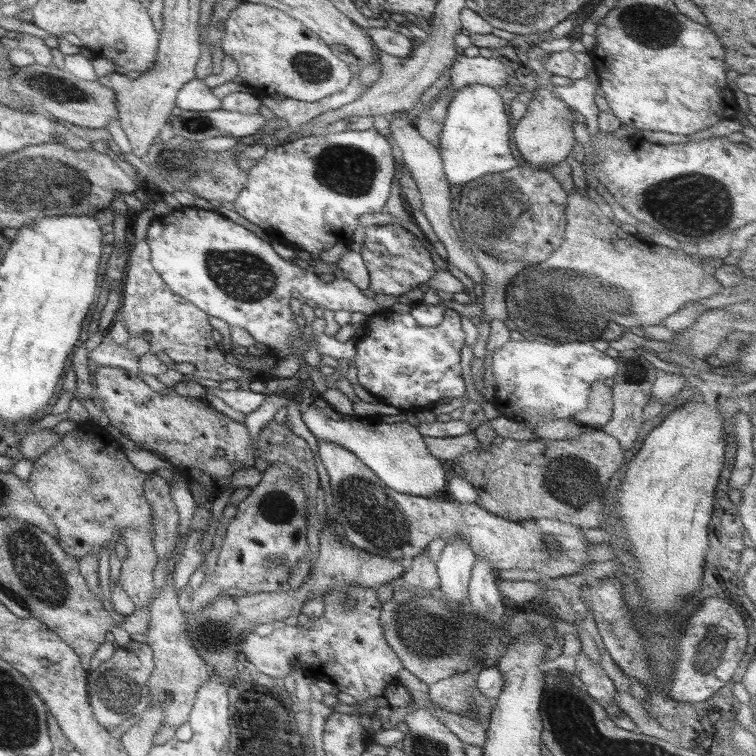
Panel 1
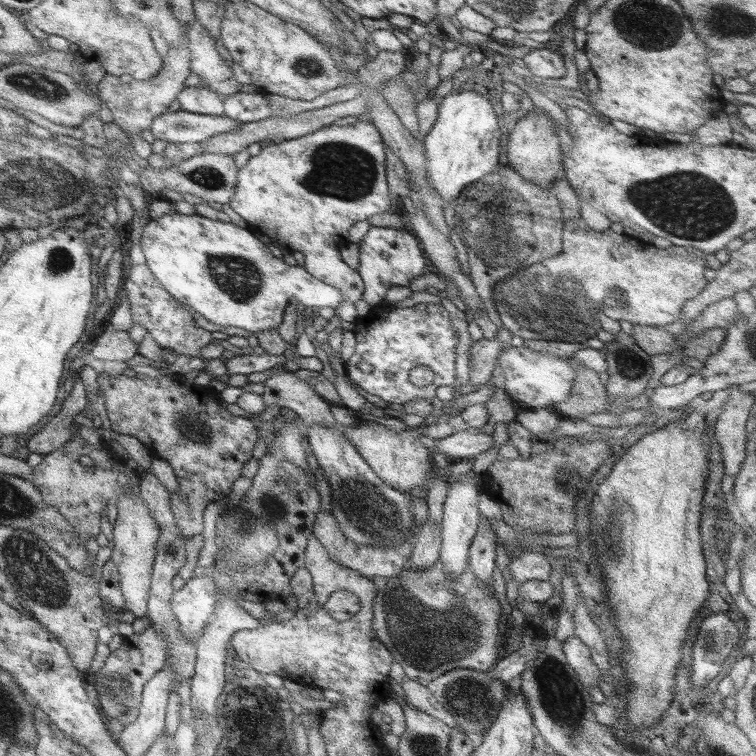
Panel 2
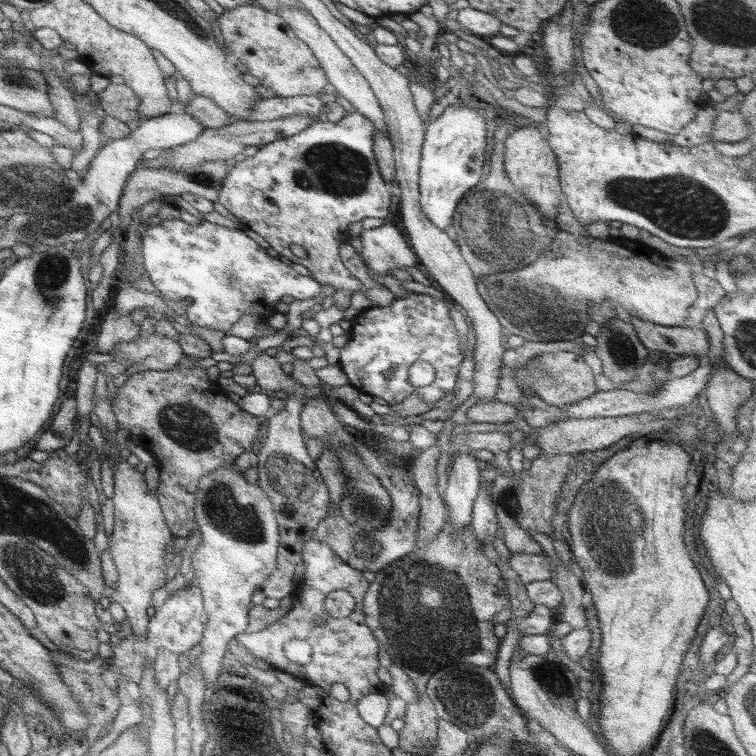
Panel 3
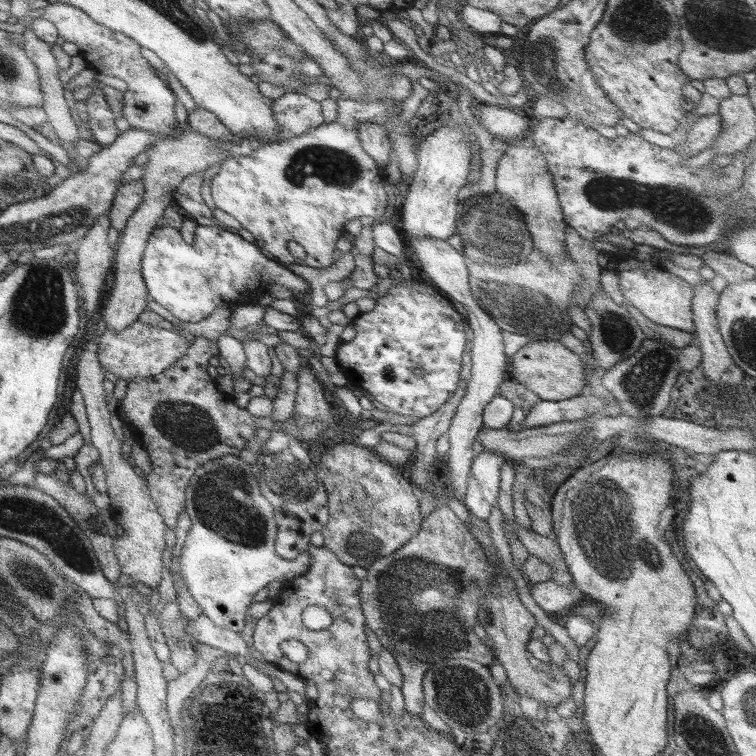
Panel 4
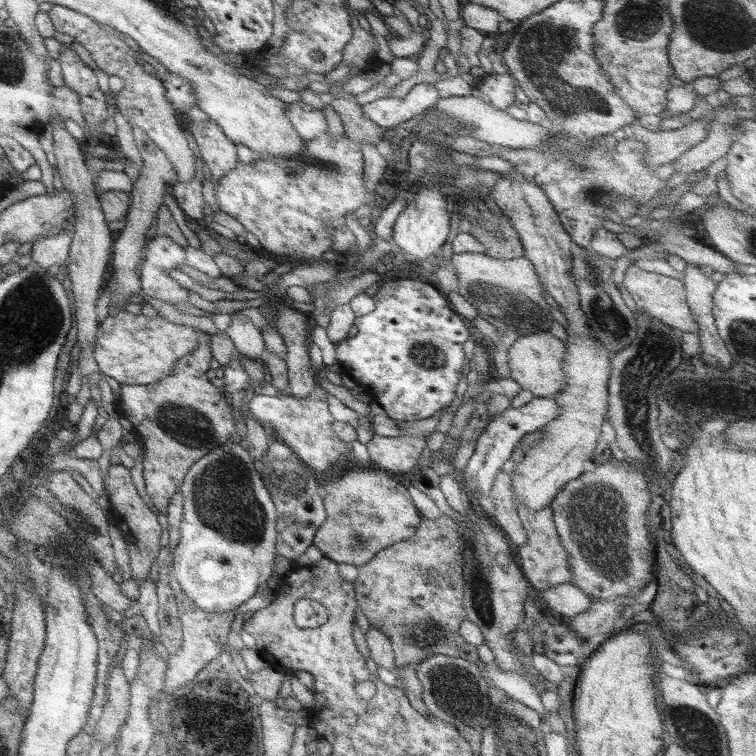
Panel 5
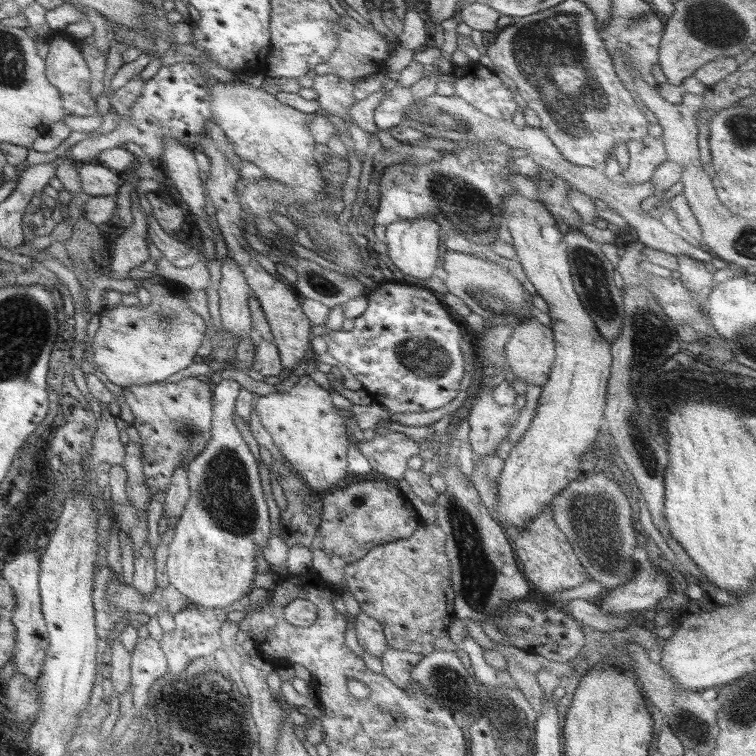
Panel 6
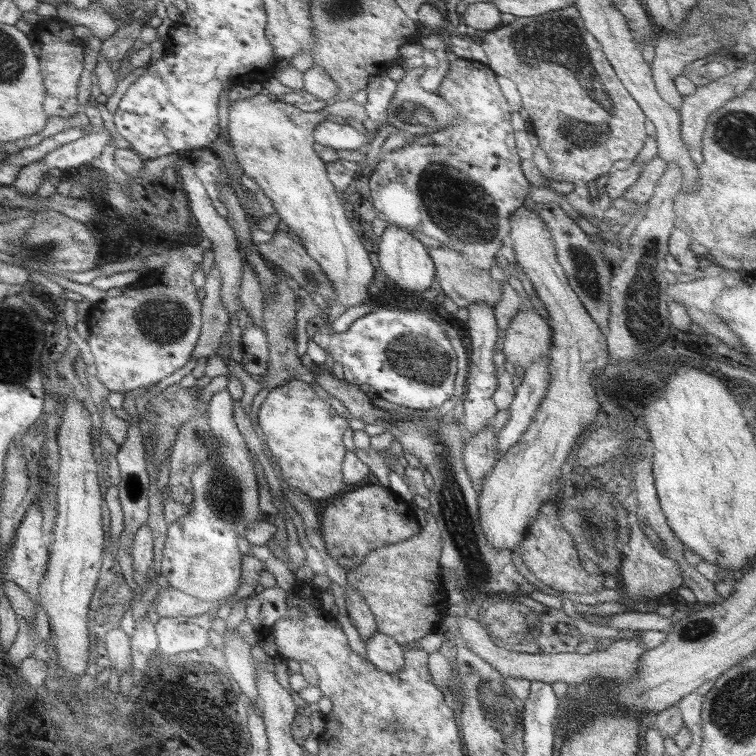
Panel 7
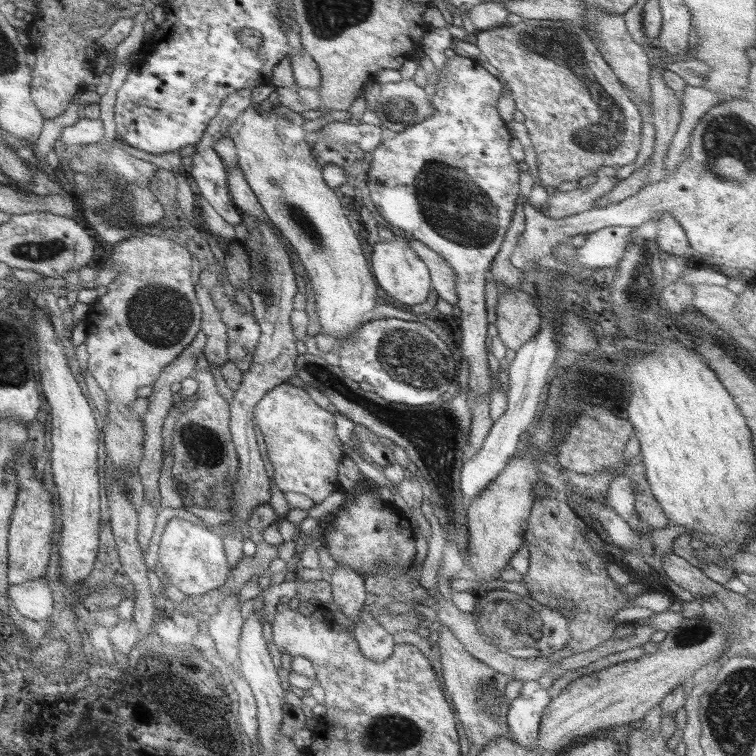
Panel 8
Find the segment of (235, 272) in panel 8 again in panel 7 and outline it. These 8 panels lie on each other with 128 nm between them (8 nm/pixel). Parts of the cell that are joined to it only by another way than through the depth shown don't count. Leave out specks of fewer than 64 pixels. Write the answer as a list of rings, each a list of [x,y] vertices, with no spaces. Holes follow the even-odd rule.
[[[243,262],[238,290],[240,306],[245,310],[247,316],[251,318],[252,324],[259,327],[263,326],[263,296],[263,290],[254,272],[248,264],[245,266],[245,262]]]

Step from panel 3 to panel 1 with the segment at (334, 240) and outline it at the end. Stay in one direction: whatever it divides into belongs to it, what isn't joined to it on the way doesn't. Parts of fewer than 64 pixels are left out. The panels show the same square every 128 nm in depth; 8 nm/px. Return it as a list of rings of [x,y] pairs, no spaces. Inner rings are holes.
[[[347,130],[343,132],[311,134],[294,138],[292,141],[267,148],[265,154],[246,174],[244,187],[232,202],[234,211],[247,222],[259,226],[263,231],[275,230],[295,249],[309,252],[313,258],[310,270],[321,278],[348,280],[358,289],[368,288],[368,272],[360,252],[348,250],[334,264],[318,263],[319,253],[331,248],[342,237],[345,238],[358,224],[357,219],[367,213],[379,213],[387,200],[394,177],[395,163],[393,144],[376,130]]]

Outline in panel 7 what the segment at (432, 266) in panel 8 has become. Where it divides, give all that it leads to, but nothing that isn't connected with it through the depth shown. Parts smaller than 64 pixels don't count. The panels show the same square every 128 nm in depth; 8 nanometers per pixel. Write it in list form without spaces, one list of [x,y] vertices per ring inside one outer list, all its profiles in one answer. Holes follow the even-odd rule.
[[[429,247],[427,252],[434,264],[434,280],[438,282],[445,297],[458,307],[467,307],[467,304],[486,304],[493,309],[500,300],[502,282],[492,279],[488,271],[474,267],[462,259],[461,255],[443,247]]]

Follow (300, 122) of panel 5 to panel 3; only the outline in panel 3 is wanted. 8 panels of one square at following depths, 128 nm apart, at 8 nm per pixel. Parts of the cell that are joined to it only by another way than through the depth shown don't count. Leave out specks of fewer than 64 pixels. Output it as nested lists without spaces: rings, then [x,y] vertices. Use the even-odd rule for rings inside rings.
[[[318,95],[261,98],[252,104],[247,121],[268,121],[293,115],[316,115],[323,106]]]

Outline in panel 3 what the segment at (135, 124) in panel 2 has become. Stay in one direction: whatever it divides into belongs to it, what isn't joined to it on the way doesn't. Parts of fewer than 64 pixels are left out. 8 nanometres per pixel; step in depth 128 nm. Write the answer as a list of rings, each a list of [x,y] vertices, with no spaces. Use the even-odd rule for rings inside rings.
[[[107,83],[102,91],[97,93],[97,100],[105,114],[121,122],[129,120],[141,121],[138,117],[138,98],[125,84]]]

